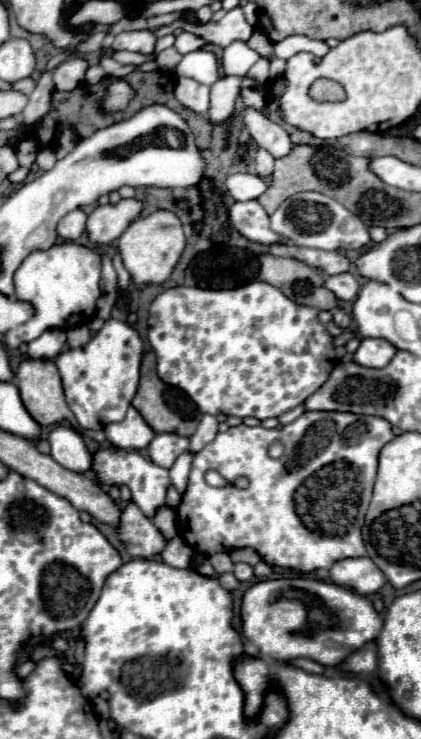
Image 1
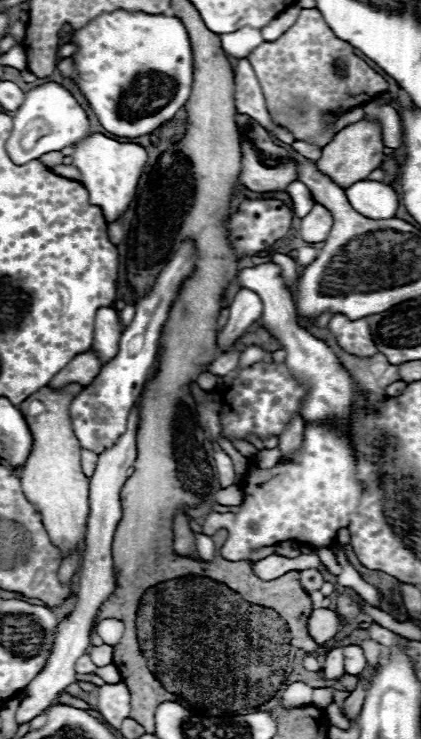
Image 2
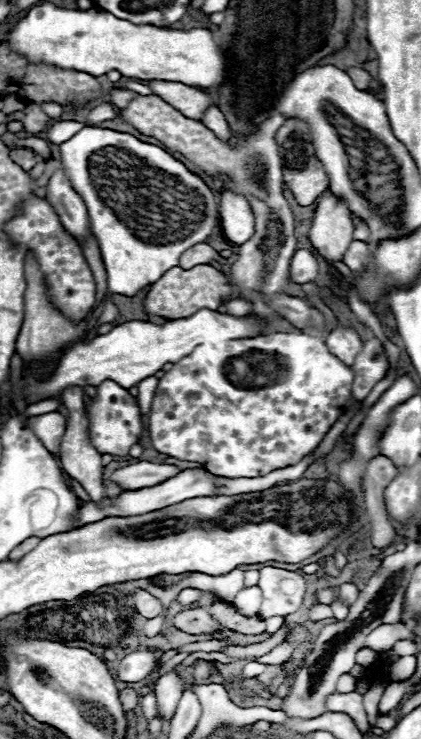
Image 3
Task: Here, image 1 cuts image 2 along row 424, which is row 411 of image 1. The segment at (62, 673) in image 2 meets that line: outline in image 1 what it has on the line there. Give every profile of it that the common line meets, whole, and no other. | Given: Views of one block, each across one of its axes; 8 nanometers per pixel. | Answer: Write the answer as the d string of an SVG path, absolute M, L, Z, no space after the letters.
M132 406L128 408L126 418L122 422L106 424L104 432L110 444L124 450L142 450L150 444L150 438L154 438L154 430L150 430L150 426Z

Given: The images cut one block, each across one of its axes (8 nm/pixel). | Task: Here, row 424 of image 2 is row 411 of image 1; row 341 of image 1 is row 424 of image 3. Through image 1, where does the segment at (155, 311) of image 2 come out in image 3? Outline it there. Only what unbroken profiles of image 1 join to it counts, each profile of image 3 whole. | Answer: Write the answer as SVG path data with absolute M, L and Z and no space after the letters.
M106 380L106 384L98 386L96 398L92 398L86 406L86 414L90 420L90 440L100 454L126 456L130 446L136 444L142 434L140 408L136 404L136 398L130 396L126 388L118 388L118 384L114 384L112 380Z

